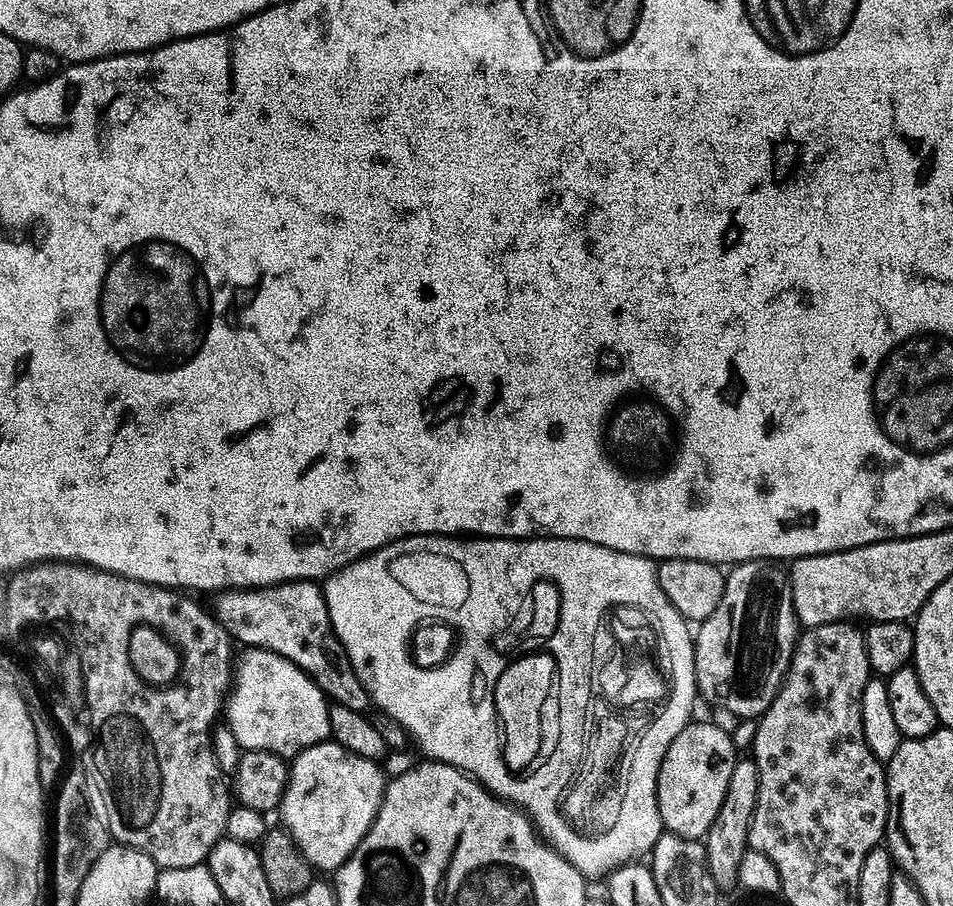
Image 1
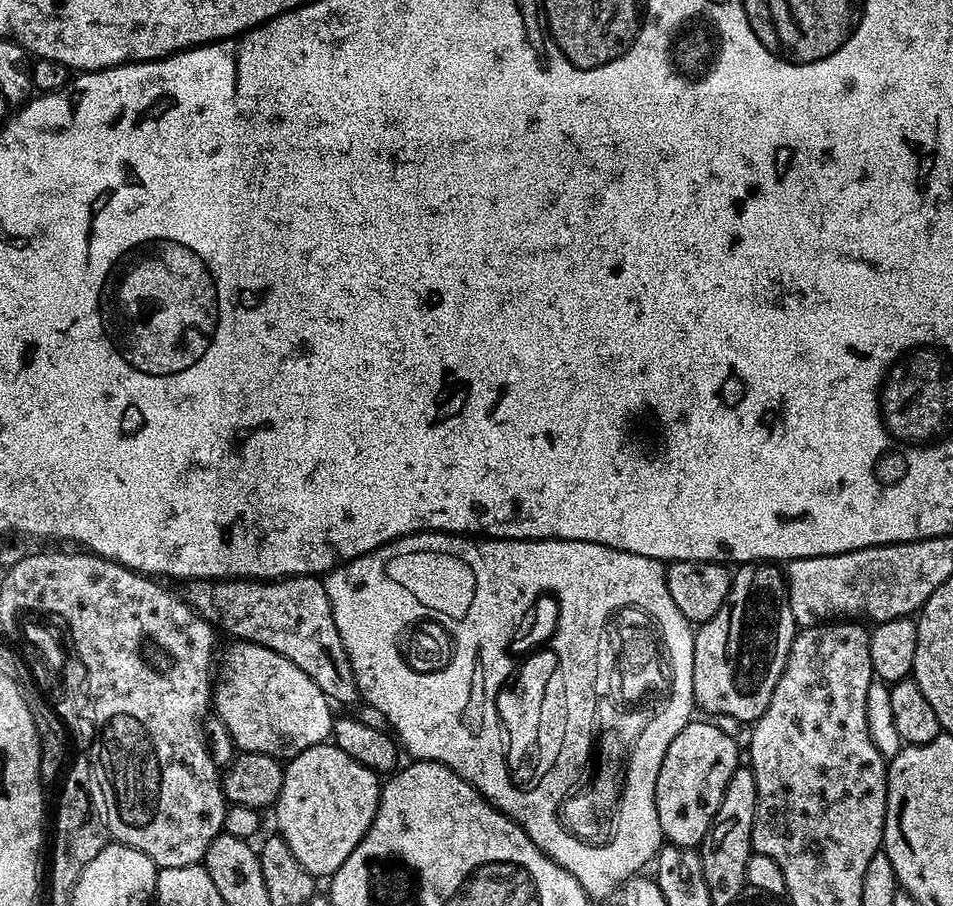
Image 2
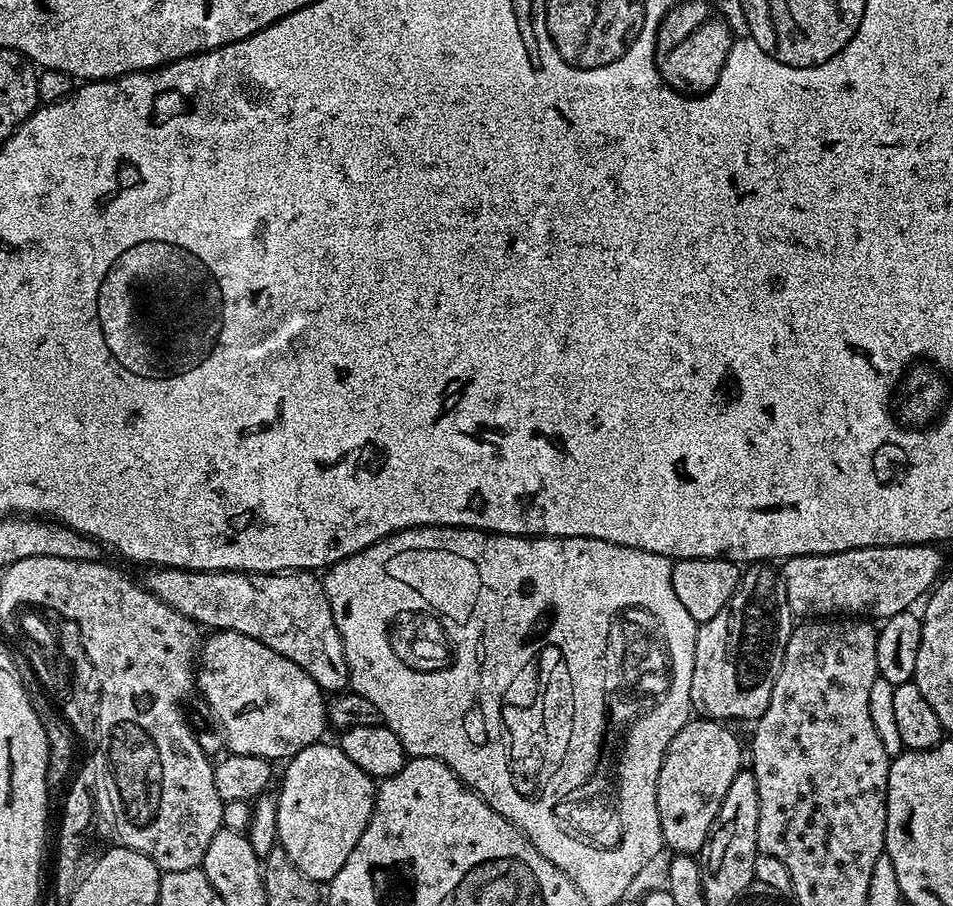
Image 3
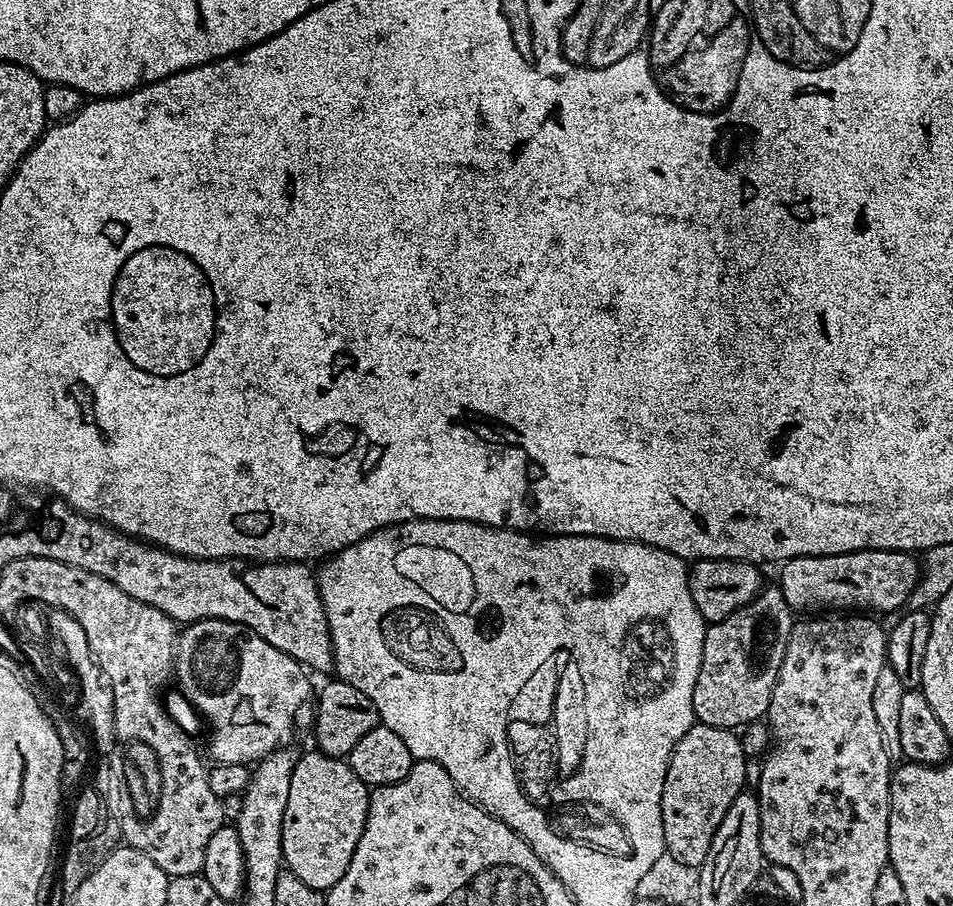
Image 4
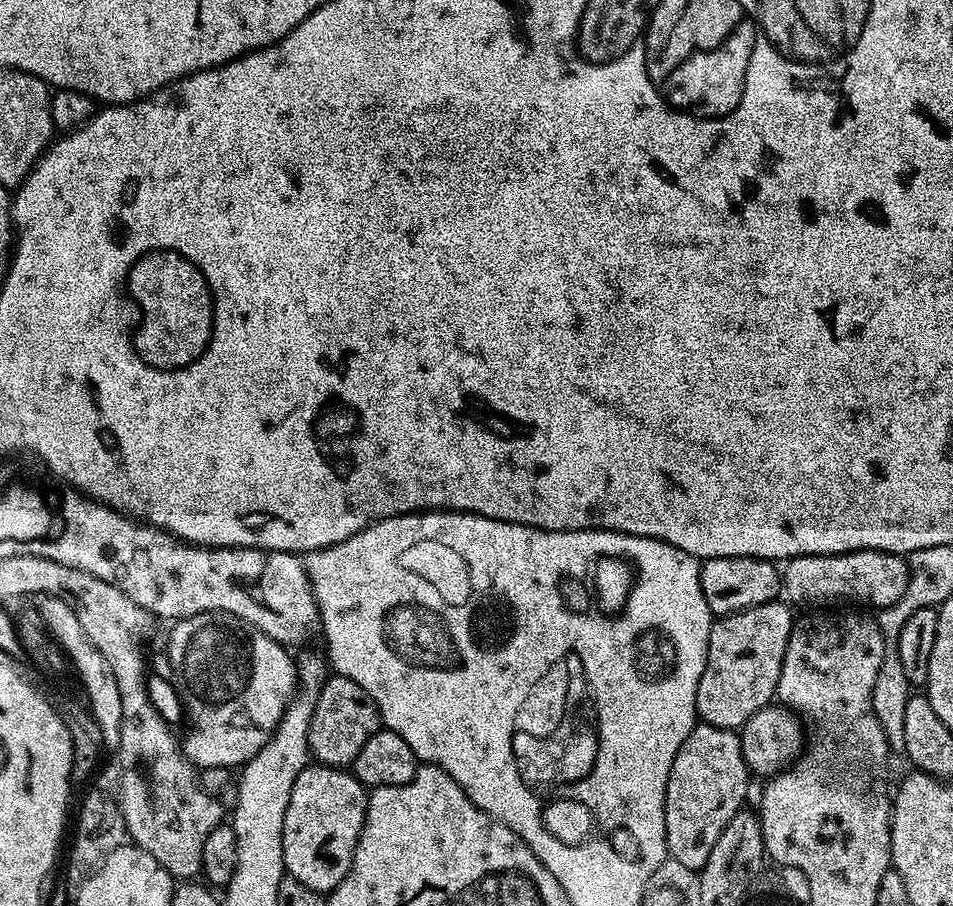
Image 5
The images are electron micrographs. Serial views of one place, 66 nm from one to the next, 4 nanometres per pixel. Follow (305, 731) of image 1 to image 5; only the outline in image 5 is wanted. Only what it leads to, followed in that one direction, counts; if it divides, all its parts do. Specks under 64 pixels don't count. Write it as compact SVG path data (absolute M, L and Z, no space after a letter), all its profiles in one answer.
M203 612L171 625L168 664L188 711L192 729L182 736L182 751L197 769L239 769L274 734L289 700L298 691L289 649L257 628L222 612Z

